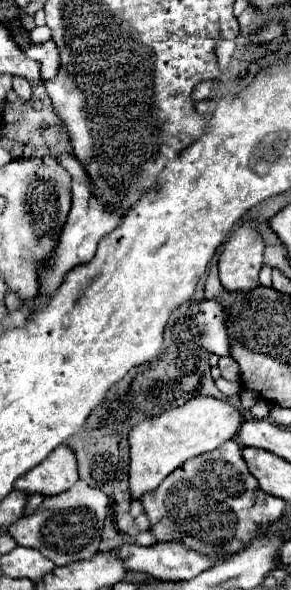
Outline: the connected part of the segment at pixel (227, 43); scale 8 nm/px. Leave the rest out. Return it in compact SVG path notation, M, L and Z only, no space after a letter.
M221 40L221 42L217 42L217 44L215 44L217 64L219 64L219 68L221 68L221 70L229 64L233 50L235 50L235 42L233 42L233 40Z

